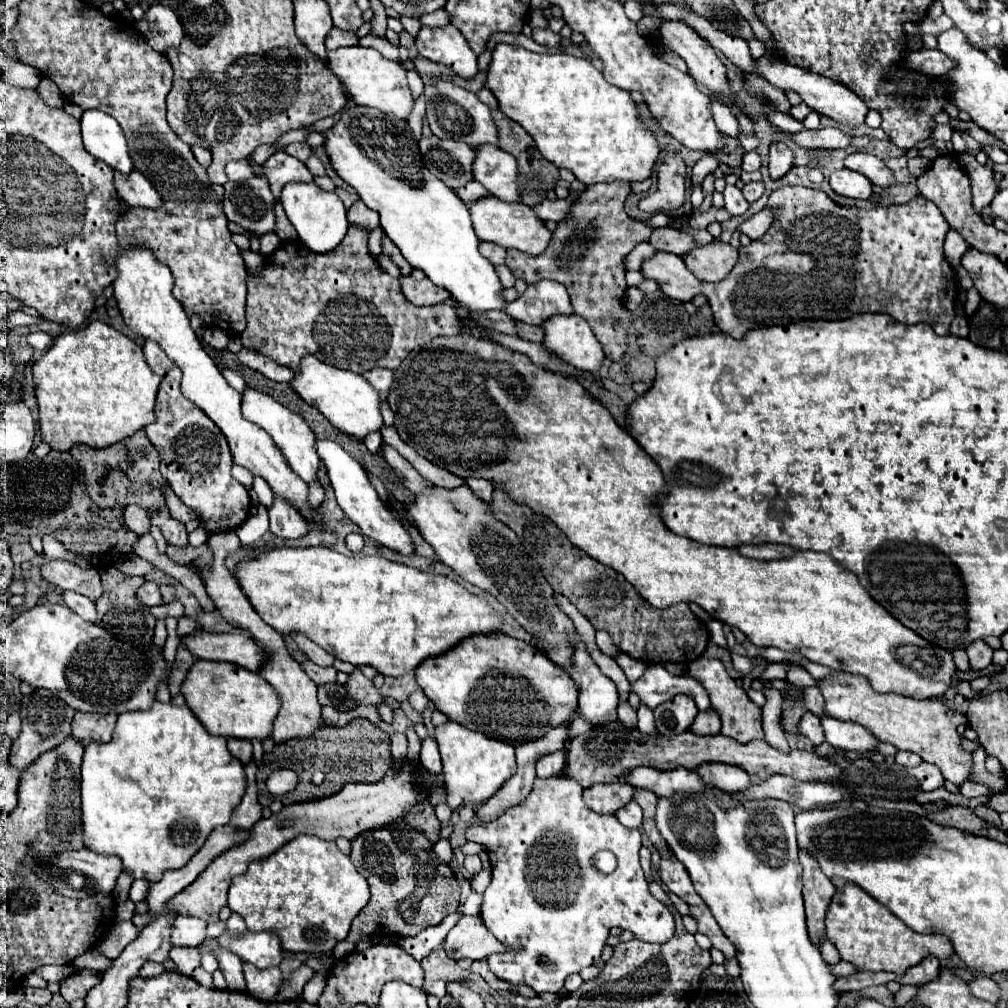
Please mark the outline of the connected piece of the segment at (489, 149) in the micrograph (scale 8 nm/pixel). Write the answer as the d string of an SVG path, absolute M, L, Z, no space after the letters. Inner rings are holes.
M495 145L477 147L477 161L473 163L475 181L479 181L491 195L505 203L519 203L517 193L517 161L507 151Z

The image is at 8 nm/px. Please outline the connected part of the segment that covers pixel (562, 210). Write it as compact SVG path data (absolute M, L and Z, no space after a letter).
M573 193L567 199L543 199L541 203L533 205L533 211L541 219L561 221L561 217L565 217L565 213L569 211L569 201L573 201Z

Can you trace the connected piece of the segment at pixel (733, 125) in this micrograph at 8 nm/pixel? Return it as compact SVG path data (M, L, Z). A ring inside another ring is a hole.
M713 101L713 117L717 121L717 127L725 135L731 135L731 137L739 135L739 121L737 121L737 117L731 113L731 109L727 105Z

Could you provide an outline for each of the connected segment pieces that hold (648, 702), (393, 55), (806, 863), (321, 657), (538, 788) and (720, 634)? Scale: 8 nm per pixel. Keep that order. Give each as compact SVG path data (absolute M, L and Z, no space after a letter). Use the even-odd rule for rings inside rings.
M649 665L643 677L631 683L631 689L649 709L655 709L677 693L693 697L699 711L707 711L711 707L709 697L699 681L693 681L693 677L689 675L671 675L665 671L663 665Z
M370 32L366 36L362 37L358 44L363 47L371 47L378 50L389 60L399 61L400 55L398 48L392 45L385 37L379 37Z
M799 849L799 863L803 867L803 899L807 913L807 929L815 941L821 943L825 937L825 913L835 893L835 885L821 871L819 863L807 849Z
M293 631L291 639L297 643L297 647L299 647L301 651L305 651L305 655L307 655L313 663L317 663L317 665L333 665L333 657L331 657L325 649L317 647L317 643L313 643L311 639L307 639L307 635L303 635L303 633L299 633L299 631Z
M551 777L549 781L541 781L537 779L535 781L535 789L533 793L527 797L525 803L505 811L497 821L479 821L479 823L471 823L469 829L467 829L467 841L477 841L481 843L487 853L489 853L489 861L491 861L491 869L493 869L493 879L491 879L491 885L485 889L483 893L483 907L481 907L481 919L483 923L487 925L487 929L501 941L505 943L507 947L515 949L513 953L497 953L497 955L489 955L487 957L487 965L491 969L493 975L497 975L499 979L503 981L509 981L513 985L529 985L531 989L535 989L537 993L545 993L545 991L551 991L551 993L559 993L563 989L563 983L565 979L571 975L571 973L579 973L581 969L589 967L589 965L595 965L601 957L601 951L607 943L607 937L609 937L609 931L611 927L623 927L633 933L638 939L649 942L663 944L669 941L675 933L675 921L673 921L673 915L669 913L669 909L657 901L651 893L649 893L649 885L645 881L645 875L643 875L643 869L639 865L639 849L641 849L641 833L637 829L627 829L619 823L619 819L615 815L601 815L601 813L595 813L591 811L585 801L583 801L583 787L575 781L575 779L569 779L569 777ZM597 851L611 851L615 857L617 857L617 867L613 873L605 875L601 873L595 865L593 865L593 857ZM541 959L551 959L555 961L555 971L545 971L541 967Z
M713 619L707 623L707 630L709 633L710 641L712 639L715 644L726 648L727 641L722 626L723 625L721 622Z

